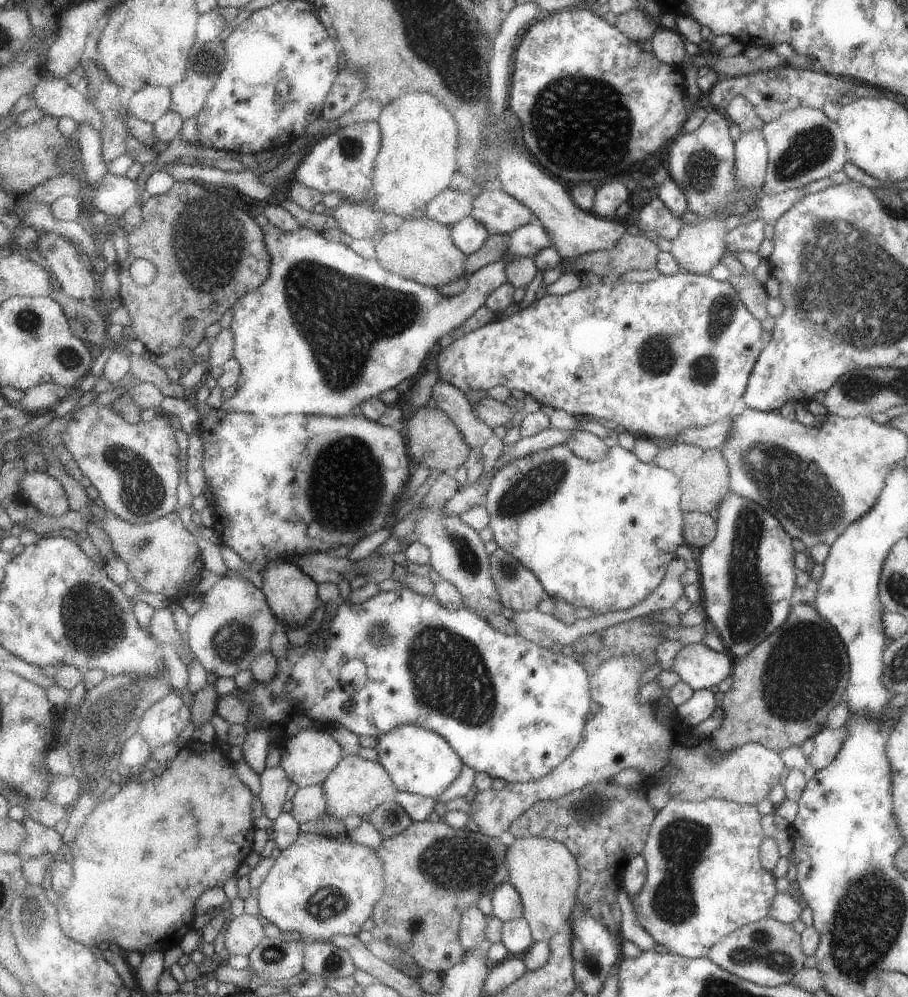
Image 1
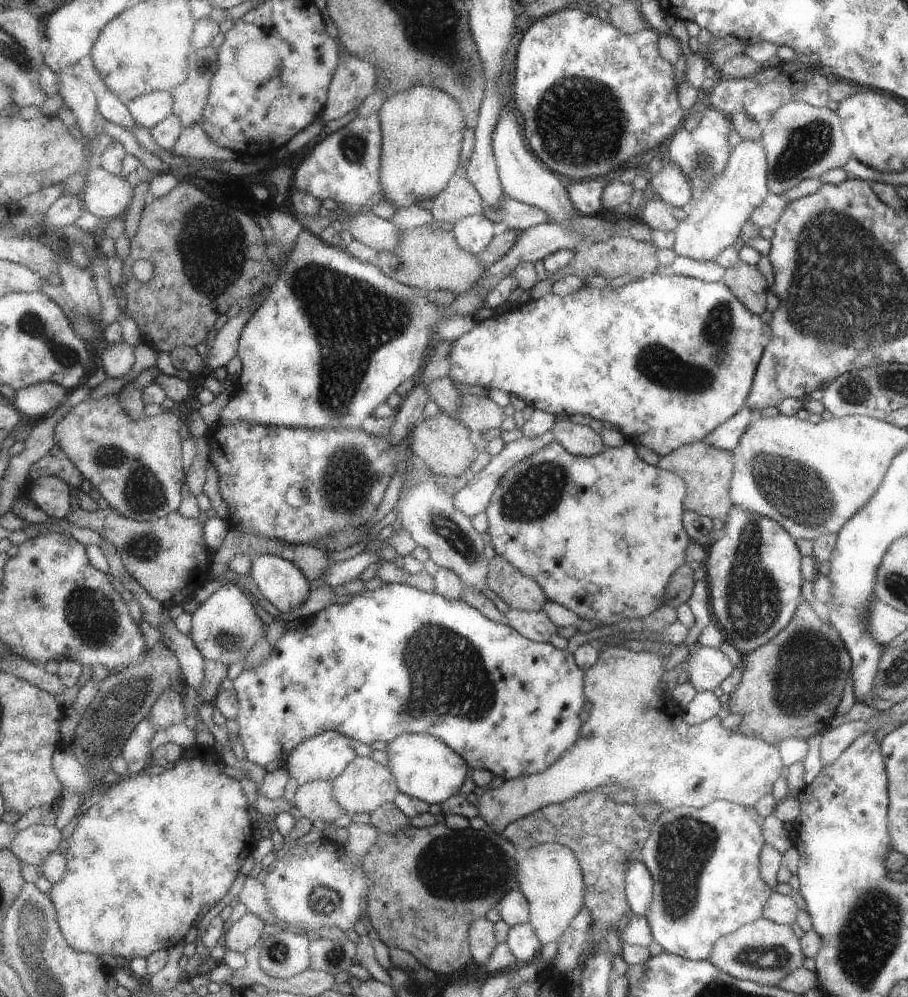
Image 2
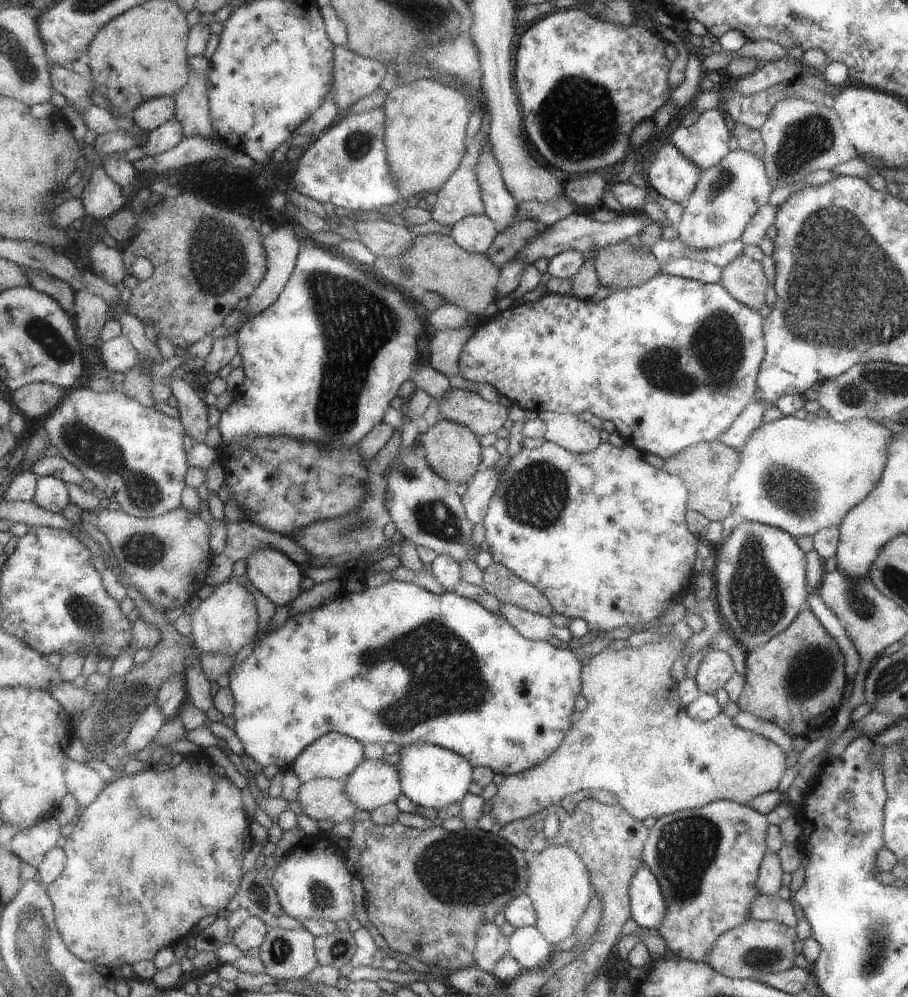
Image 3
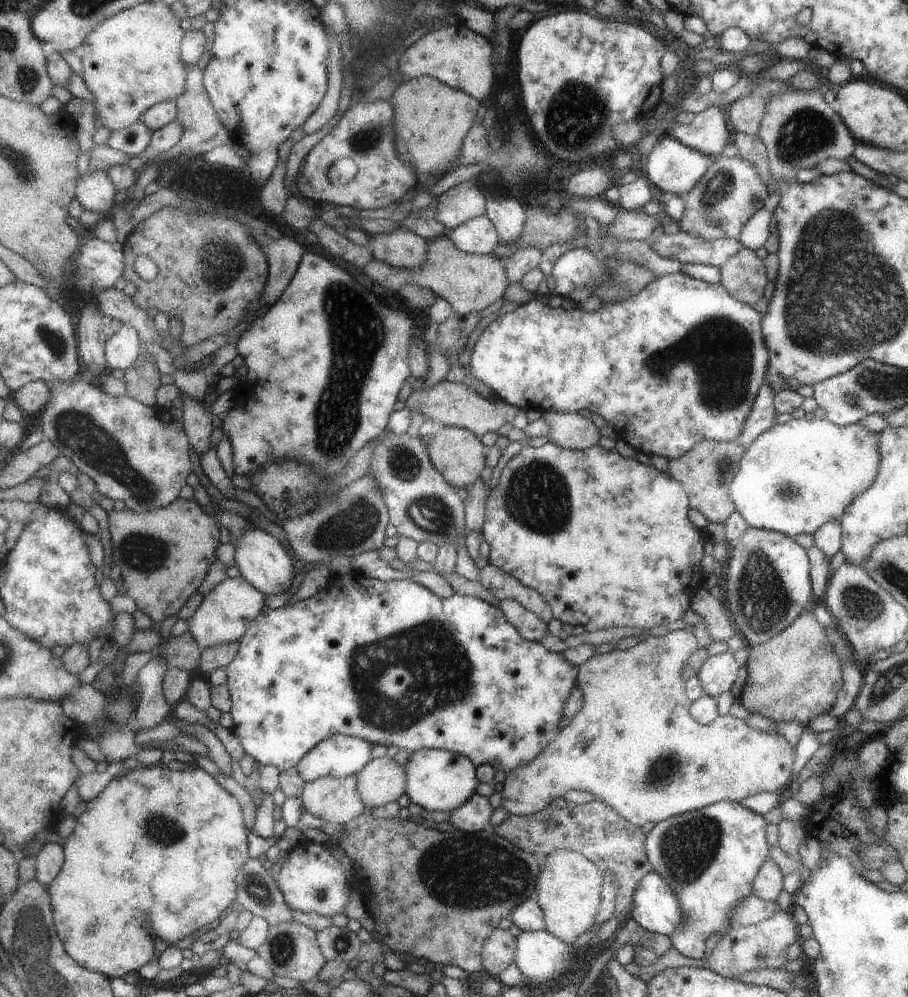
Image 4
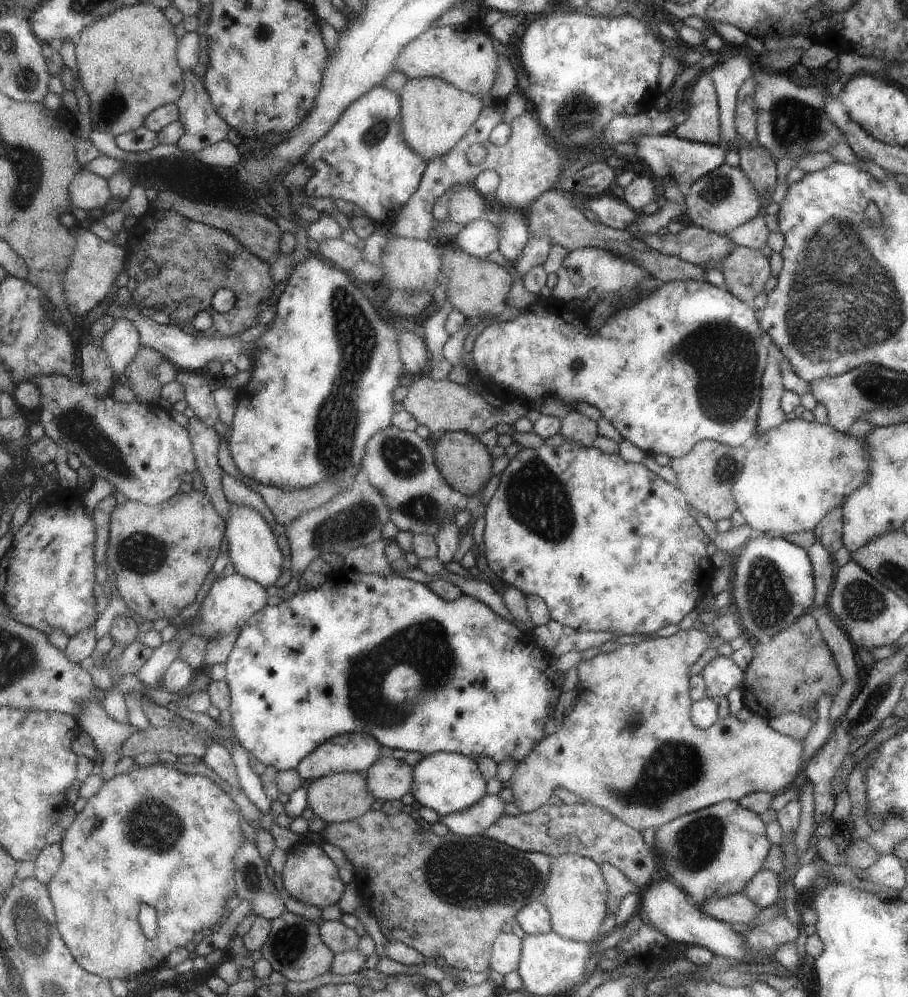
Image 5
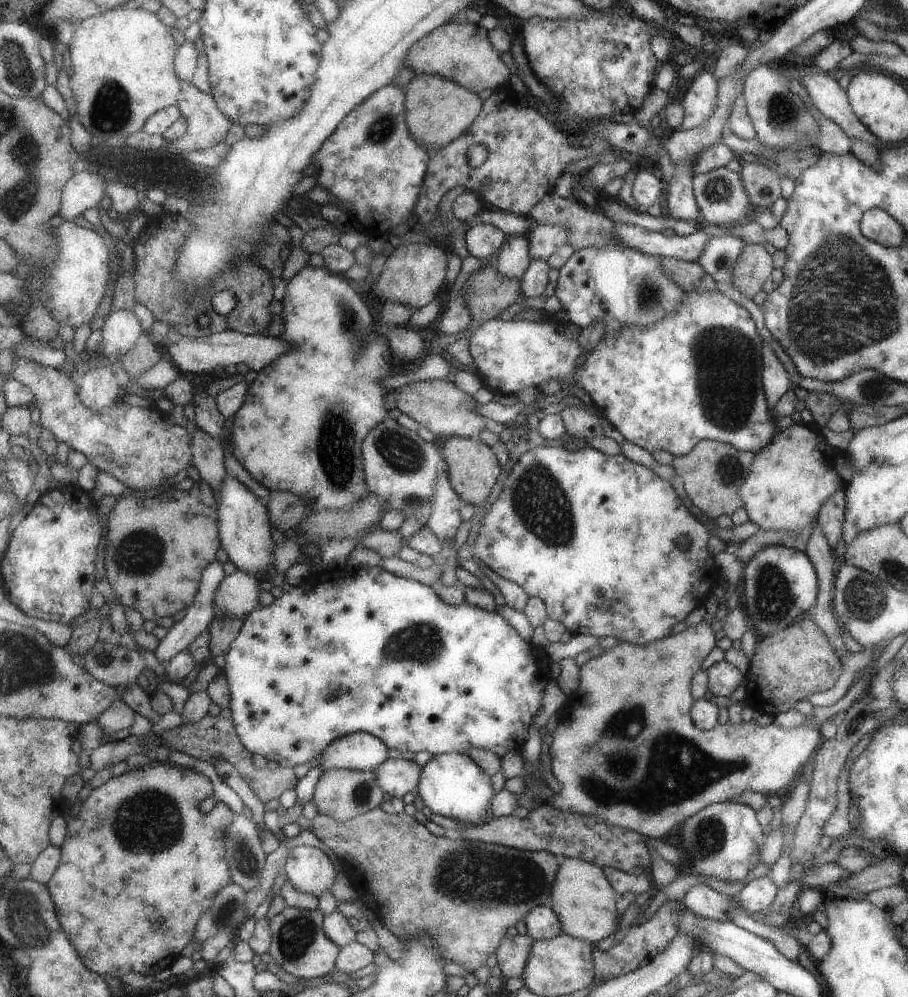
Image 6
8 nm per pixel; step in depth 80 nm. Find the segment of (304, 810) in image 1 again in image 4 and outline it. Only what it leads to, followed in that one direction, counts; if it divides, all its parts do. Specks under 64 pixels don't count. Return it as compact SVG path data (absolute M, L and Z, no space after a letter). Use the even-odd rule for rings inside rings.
M356 775L327 776L309 782L301 798L312 816L340 825L362 815L367 807L359 794L359 778Z

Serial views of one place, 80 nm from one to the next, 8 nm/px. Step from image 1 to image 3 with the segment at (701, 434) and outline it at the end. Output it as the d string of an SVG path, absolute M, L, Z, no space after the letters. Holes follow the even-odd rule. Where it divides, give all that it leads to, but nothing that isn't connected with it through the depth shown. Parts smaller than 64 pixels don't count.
M751 400L751 403L747 404L747 407L741 410L741 414L731 422L729 430L717 436L717 442L723 442L731 448L741 448L747 442L747 438L763 424L762 417L767 408L763 400Z

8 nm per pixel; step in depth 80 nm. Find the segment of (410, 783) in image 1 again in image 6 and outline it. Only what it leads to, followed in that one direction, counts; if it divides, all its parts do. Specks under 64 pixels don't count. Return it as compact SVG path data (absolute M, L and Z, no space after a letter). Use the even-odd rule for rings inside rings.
M465 754L433 755L432 759L423 766L421 782L415 792L427 808L434 814L445 816L445 818L461 820L471 827L495 820L493 800L497 798L499 792L493 786L493 776Z

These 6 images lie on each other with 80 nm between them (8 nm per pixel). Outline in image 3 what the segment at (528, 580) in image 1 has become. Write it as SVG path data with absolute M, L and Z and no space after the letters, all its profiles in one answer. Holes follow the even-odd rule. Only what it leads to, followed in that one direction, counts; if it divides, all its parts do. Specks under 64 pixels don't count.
M494 562L483 570L482 588L501 604L511 604L550 618L554 610L549 600L533 584L523 582L509 570Z

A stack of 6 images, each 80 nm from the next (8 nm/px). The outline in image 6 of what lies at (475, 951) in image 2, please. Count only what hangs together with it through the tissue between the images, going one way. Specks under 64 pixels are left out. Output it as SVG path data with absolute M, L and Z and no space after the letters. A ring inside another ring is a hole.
M528 934L505 938L505 940L501 942L501 946L499 946L499 949L496 951L496 955L498 966L505 981L513 977L522 977L534 942L535 938Z

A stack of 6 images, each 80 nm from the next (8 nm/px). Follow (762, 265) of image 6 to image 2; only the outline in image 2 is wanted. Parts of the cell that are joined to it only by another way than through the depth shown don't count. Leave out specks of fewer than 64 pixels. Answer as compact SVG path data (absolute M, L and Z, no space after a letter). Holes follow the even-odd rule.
M738 261L725 269L718 281L723 284L735 299L752 314L761 314L766 310L766 293L769 288L757 266Z

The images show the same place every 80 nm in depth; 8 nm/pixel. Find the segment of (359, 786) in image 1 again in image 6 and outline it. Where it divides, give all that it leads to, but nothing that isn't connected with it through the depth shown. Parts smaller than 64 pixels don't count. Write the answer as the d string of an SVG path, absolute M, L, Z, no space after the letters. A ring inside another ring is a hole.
M391 759L374 771L377 784L387 794L387 798L404 798L417 790L421 782L423 766L408 759Z

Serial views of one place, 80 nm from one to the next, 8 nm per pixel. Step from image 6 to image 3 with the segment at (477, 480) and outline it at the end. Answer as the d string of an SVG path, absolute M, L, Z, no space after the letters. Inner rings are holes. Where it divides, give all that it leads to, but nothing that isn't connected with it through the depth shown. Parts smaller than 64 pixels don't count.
M440 418L425 433L419 435L417 440L425 450L429 466L451 485L468 484L484 466L482 460L484 447L479 442L480 438L467 426Z

